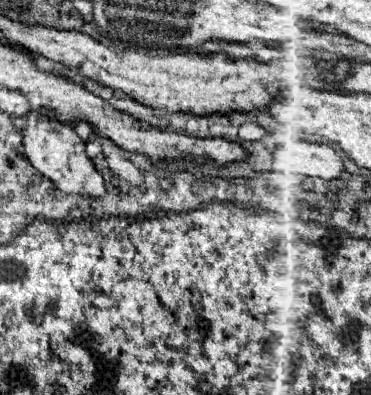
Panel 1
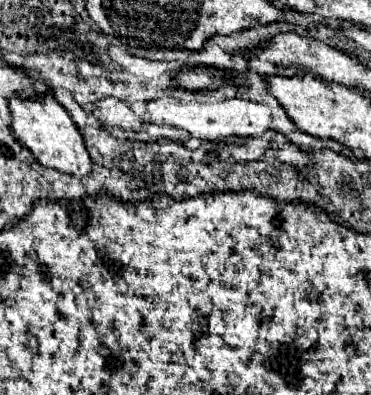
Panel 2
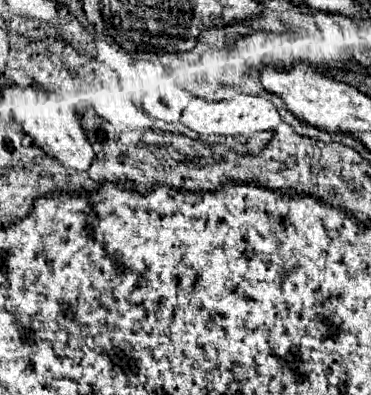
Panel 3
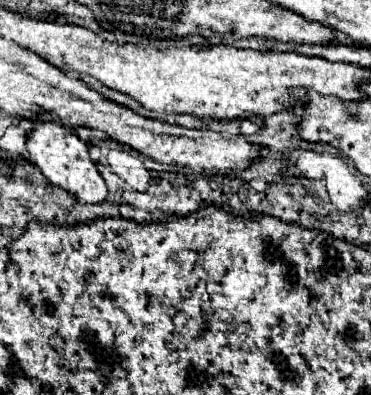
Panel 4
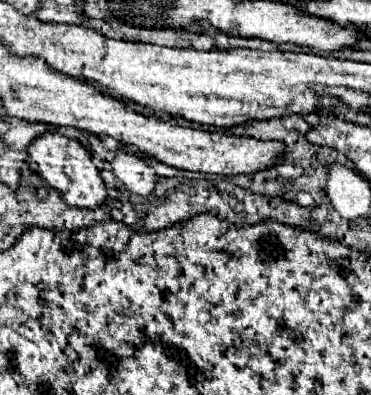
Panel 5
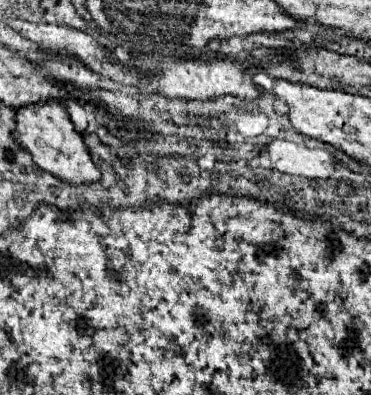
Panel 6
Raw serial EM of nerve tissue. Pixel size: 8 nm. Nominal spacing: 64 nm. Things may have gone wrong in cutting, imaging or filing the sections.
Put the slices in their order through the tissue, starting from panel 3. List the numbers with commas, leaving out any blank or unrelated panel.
3, 2, 6, 1, 4, 5

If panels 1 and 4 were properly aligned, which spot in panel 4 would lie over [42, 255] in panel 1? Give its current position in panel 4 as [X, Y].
[42, 251]

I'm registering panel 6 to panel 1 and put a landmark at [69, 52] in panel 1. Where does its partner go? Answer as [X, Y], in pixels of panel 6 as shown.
[69, 48]

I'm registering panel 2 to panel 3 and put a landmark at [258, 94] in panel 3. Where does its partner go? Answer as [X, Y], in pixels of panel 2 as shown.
[253, 95]

